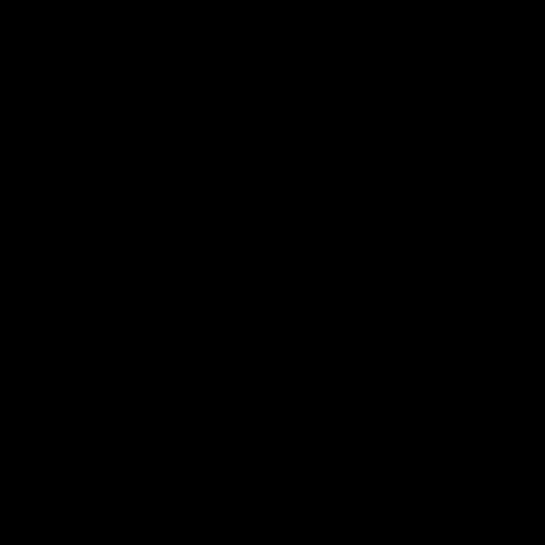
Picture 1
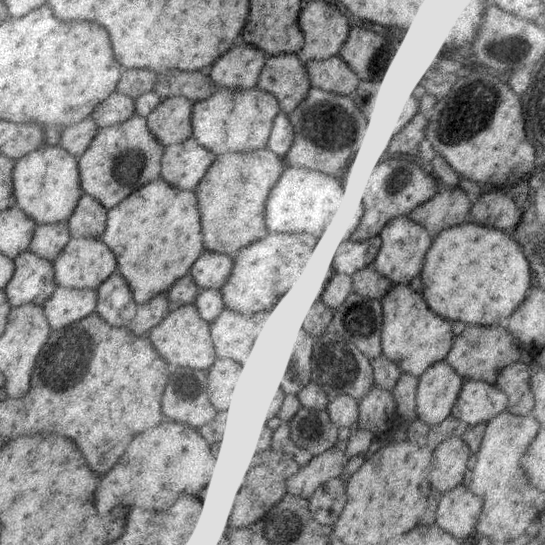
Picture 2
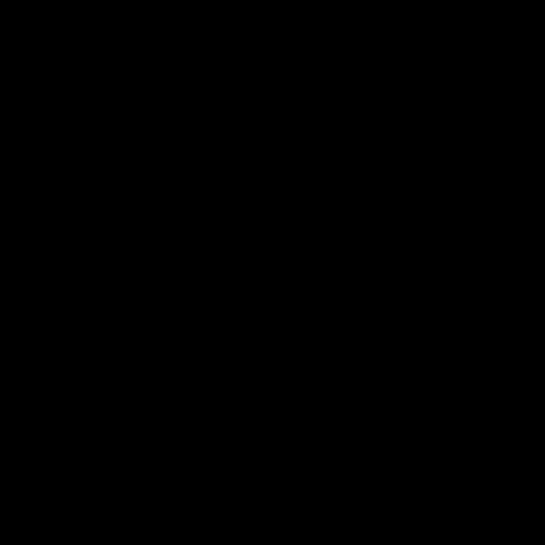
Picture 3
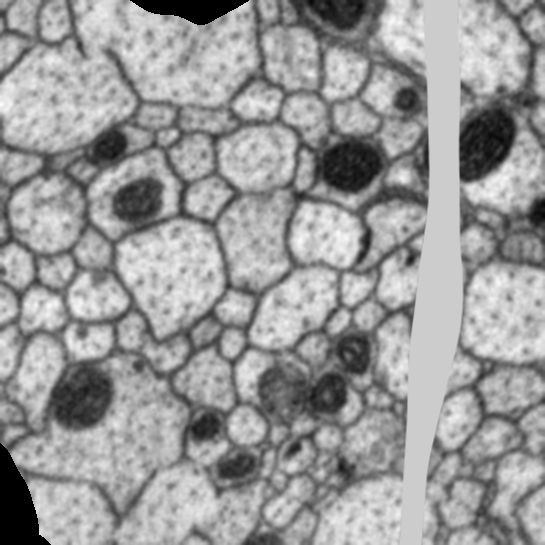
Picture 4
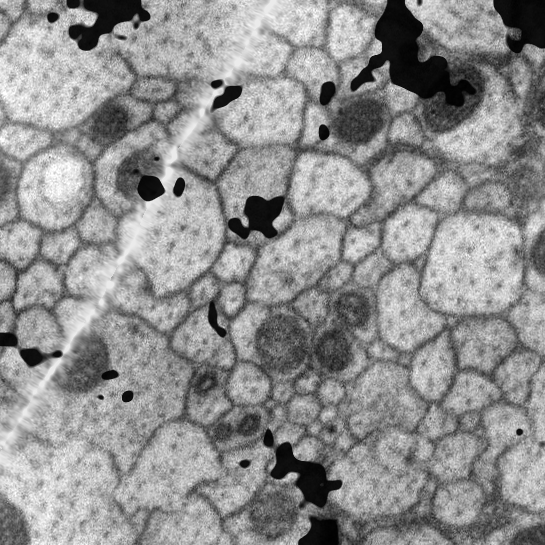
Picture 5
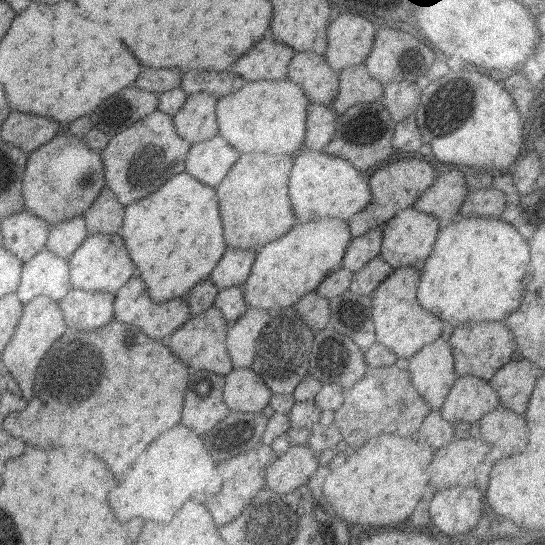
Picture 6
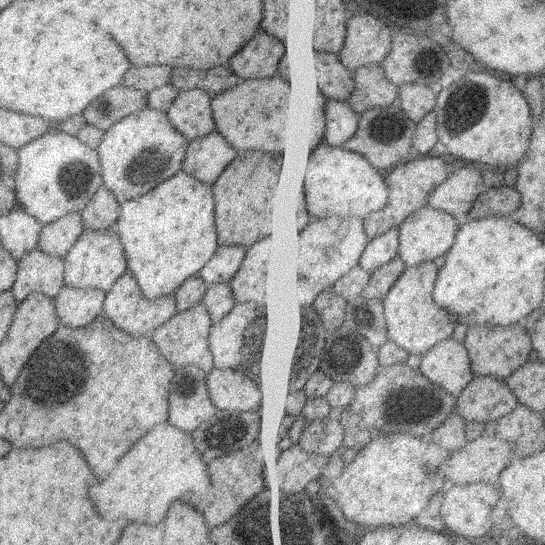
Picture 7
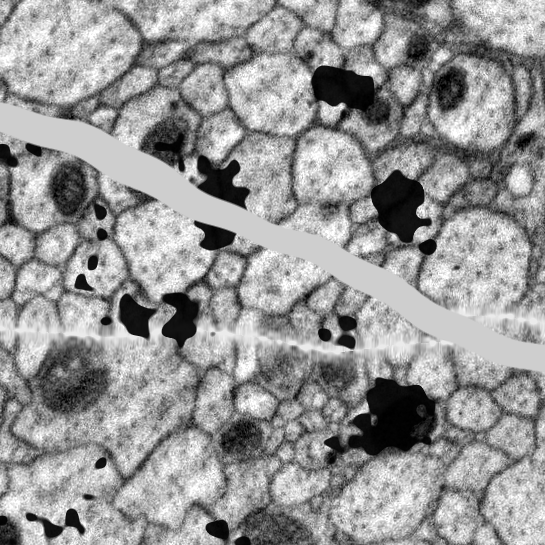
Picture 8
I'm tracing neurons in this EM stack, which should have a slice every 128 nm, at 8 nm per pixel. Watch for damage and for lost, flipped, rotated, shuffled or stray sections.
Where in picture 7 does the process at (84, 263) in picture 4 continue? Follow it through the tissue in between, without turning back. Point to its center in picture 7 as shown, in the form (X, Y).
(101, 213)

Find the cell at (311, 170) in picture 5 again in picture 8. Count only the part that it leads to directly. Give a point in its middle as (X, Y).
(328, 167)

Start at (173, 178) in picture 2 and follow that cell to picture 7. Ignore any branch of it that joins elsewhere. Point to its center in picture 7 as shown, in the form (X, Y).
(206, 159)

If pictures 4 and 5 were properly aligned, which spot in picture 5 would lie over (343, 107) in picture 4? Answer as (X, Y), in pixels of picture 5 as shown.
(346, 64)

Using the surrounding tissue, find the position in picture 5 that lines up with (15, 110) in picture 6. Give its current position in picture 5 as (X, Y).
(11, 117)

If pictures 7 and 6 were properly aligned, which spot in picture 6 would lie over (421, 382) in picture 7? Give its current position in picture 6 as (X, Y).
(410, 382)

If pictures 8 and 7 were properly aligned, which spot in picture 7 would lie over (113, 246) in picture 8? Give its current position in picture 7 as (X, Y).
(115, 236)

